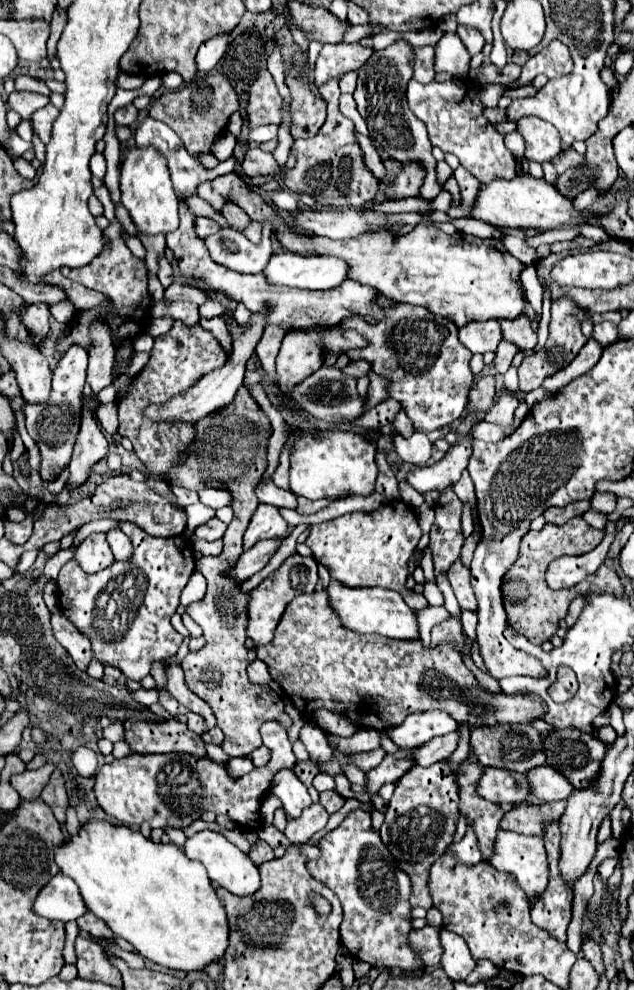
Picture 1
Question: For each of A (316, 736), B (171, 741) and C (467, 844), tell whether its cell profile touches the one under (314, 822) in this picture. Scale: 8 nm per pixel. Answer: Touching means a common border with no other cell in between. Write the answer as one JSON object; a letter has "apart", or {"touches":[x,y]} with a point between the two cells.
{"A":"apart","B":"apart","C":"apart"}

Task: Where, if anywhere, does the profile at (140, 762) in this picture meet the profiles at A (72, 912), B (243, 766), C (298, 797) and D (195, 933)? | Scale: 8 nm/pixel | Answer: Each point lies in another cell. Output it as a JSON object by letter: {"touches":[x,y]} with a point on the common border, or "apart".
{"A":"apart","B":{"touches":[240,776]},"C":{"touches":[277,773]},"D":{"touches":[129,826]}}

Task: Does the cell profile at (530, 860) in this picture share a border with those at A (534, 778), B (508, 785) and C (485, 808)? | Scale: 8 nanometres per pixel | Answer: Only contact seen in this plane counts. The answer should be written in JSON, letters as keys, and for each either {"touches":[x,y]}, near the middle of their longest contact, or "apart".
{"A":"apart","B":"apart","C":{"touches":[493,844]}}

